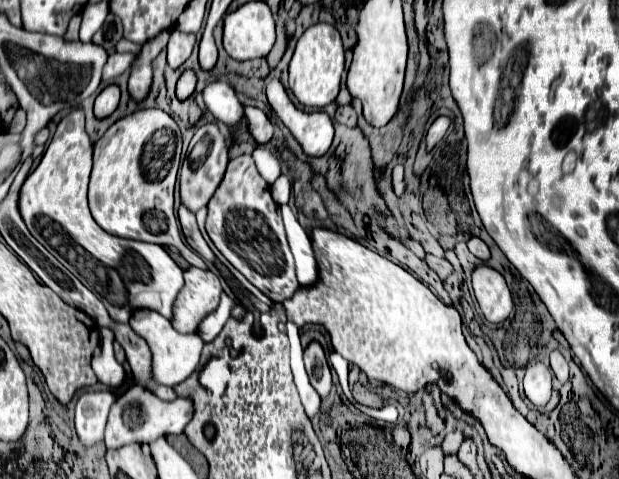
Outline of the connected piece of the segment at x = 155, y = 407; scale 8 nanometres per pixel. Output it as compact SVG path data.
M133 387L119 401L111 407L107 431L105 431L105 447L119 449L127 443L149 443L163 435L179 435L183 433L185 425L193 417L193 399L191 397L177 397L175 401L161 401L155 395L149 395L141 387Z

